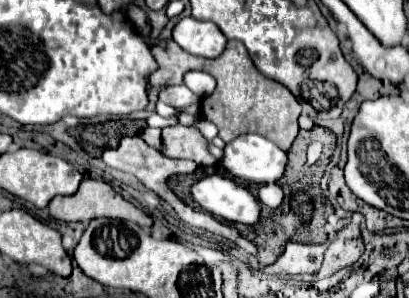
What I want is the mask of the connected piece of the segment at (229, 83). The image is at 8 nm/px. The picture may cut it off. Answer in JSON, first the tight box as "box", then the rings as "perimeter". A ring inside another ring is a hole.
{"box":[150,39,302,151],"perimeter":[[[156,39],[152,45],[152,53],[156,61],[160,63],[160,69],[150,75],[152,85],[168,87],[172,85],[172,71],[206,71],[216,79],[216,91],[202,99],[202,115],[208,121],[214,121],[218,125],[220,137],[230,143],[236,139],[236,135],[244,135],[248,131],[260,133],[268,139],[272,139],[280,149],[288,151],[292,141],[298,135],[298,115],[302,111],[302,105],[294,95],[282,87],[282,83],[276,83],[268,77],[264,77],[248,57],[248,51],[244,43],[240,41],[228,41],[224,55],[216,59],[200,59],[190,53],[186,53],[182,47],[178,47],[172,39]]]}

